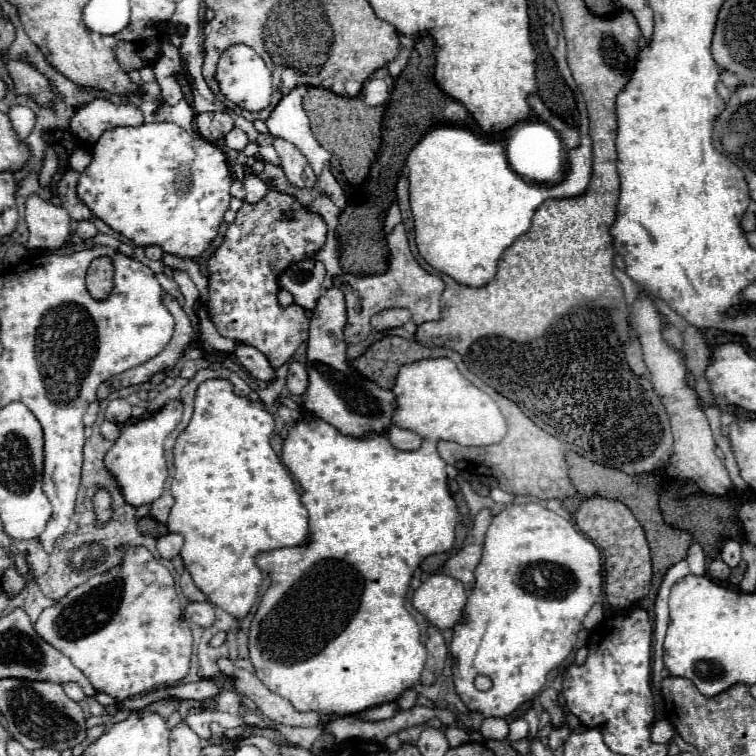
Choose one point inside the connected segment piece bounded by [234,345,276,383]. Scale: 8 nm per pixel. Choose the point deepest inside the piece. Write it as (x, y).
(257, 365)

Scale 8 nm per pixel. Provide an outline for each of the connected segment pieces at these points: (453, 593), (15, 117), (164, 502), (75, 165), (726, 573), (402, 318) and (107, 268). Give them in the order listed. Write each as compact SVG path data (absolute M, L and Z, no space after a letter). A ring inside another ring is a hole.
M434 573L414 591L412 605L432 625L444 631L460 621L466 599L466 591L458 579L444 573Z
M12 107L8 117L10 117L12 127L14 127L14 131L18 133L20 139L26 139L30 135L30 131L34 129L36 117L34 117L34 113L28 107Z
M168 479L162 497L152 503L150 517L154 517L158 523L164 523L164 525L166 525L166 519L168 519L168 513L170 513L170 507L172 507L172 505L174 505L174 499L172 499L172 495L170 495L170 479Z
M78 147L78 149L74 149L72 151L72 155L70 155L70 167L72 169L76 169L76 171L84 171L86 167L88 167L88 163L92 161L92 155L90 155L90 151L88 149L84 149L84 147Z
M714 559L708 567L708 575L716 583L724 583L730 577L730 567L722 559Z
M388 309L388 311L382 311L382 313L374 315L370 325L376 331L386 331L386 329L400 327L400 325L408 323L410 319L412 319L412 313L408 309Z
M98 257L86 273L86 289L94 297L106 297L114 287L114 265L108 257Z

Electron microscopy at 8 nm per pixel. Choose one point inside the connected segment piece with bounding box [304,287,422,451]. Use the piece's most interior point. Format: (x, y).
(338, 394)

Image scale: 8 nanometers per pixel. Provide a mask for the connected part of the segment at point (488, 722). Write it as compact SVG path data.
M484 719L480 731L484 739L506 739L510 727L506 719Z

